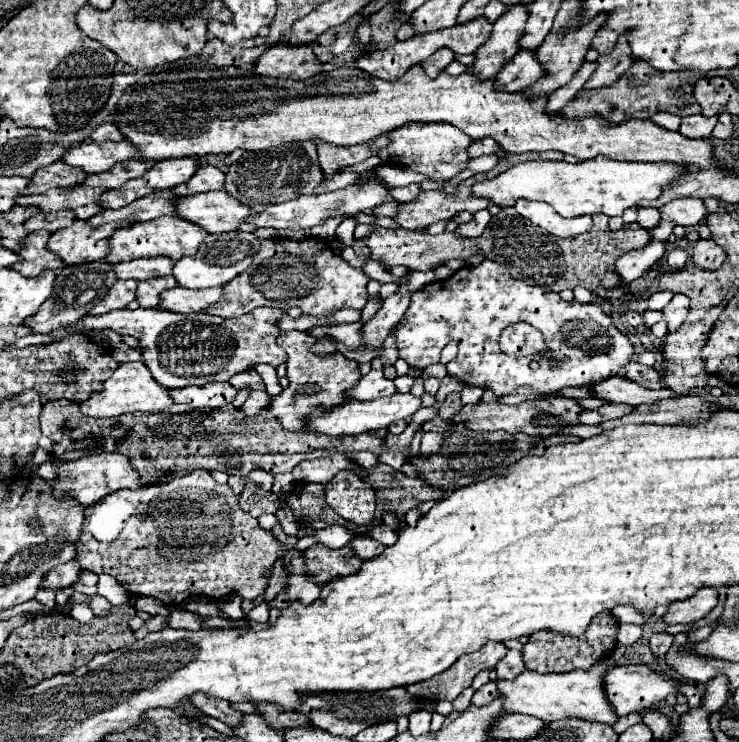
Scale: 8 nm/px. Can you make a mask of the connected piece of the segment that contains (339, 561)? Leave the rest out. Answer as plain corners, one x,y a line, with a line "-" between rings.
312,545
304,551
308,575
312,575
312,581
316,585
324,585
332,579
344,577
344,575
356,575
362,567
362,559
354,555
352,547
346,545
338,551
332,551
324,545

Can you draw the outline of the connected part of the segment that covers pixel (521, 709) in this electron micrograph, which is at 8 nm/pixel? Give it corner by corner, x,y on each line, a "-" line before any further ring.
606,659
596,663
590,671
572,671
572,673
556,673
556,675
540,675
536,671
522,671
512,681
498,679
498,697
504,701
502,709
504,713
520,713
520,715
532,715
536,719
544,719
544,723
566,719
566,717
578,717
586,721
600,721
614,725
616,713
612,711
606,693
604,693
604,673
608,671

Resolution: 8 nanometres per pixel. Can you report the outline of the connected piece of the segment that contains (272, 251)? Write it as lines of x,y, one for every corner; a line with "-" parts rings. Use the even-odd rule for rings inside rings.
308,237
300,241
292,239
260,239
260,251
252,259
252,267
242,271
232,283
224,285
224,295
218,303
204,309
208,315
220,315
224,319
234,319
256,307
276,307
288,311
290,307
300,307
306,315
328,315
344,307
362,311
366,297
368,277
364,271
350,267
340,253
320,239

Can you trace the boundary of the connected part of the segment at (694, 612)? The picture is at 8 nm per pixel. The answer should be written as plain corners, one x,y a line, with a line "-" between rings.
700,589
694,597
672,603
668,611
664,613
662,621
668,625
674,623
694,623
702,617
706,617
718,603
718,591
716,589

